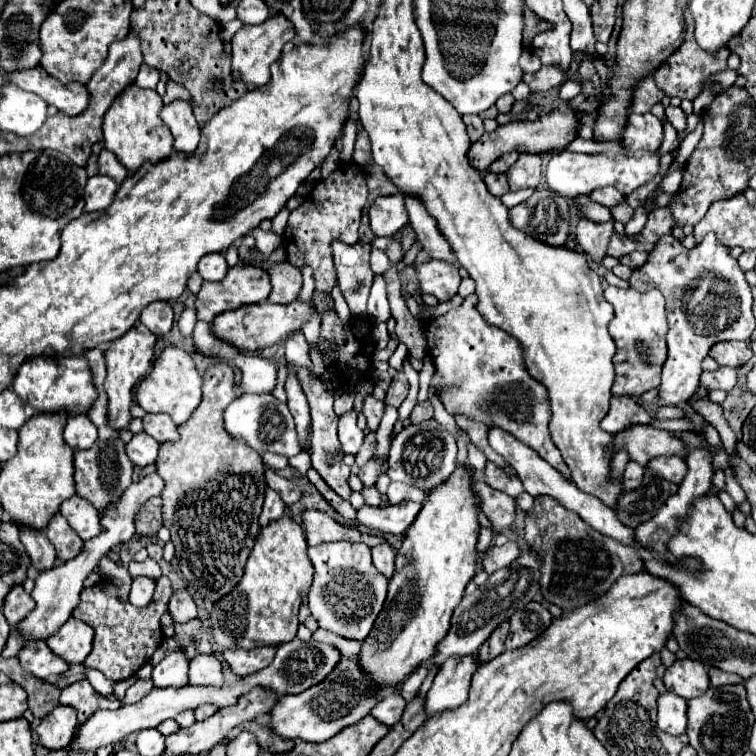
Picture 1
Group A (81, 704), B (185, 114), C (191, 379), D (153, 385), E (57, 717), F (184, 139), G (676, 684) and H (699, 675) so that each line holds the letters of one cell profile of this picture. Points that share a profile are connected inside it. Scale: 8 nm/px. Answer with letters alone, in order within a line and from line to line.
A
B F
C D
E
G H

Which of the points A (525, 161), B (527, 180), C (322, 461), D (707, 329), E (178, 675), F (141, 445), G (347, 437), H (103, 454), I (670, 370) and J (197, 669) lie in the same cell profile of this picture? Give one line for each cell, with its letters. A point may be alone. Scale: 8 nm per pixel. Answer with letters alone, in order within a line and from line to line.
A B
C
D I
E
F
G
H
J

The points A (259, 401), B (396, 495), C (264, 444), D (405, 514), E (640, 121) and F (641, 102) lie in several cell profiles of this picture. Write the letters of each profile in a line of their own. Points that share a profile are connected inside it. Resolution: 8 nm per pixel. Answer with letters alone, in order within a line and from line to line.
A C
B
D
E
F

